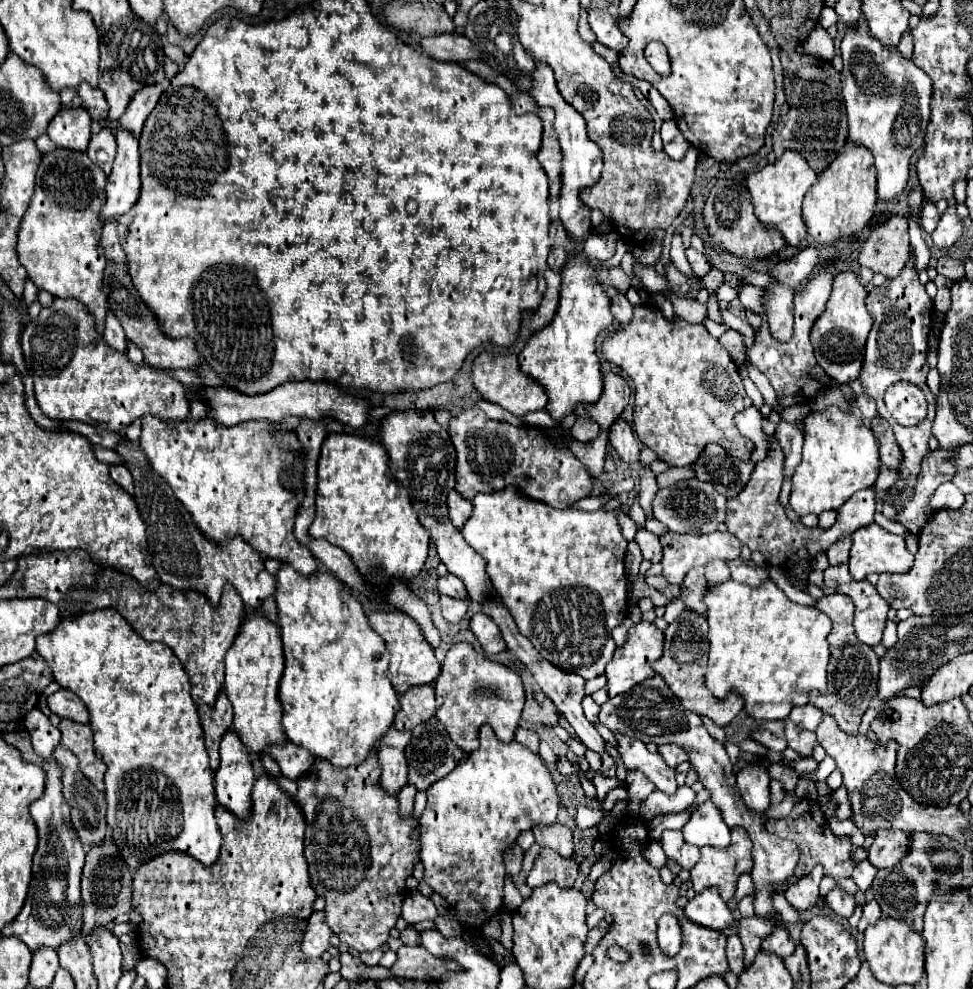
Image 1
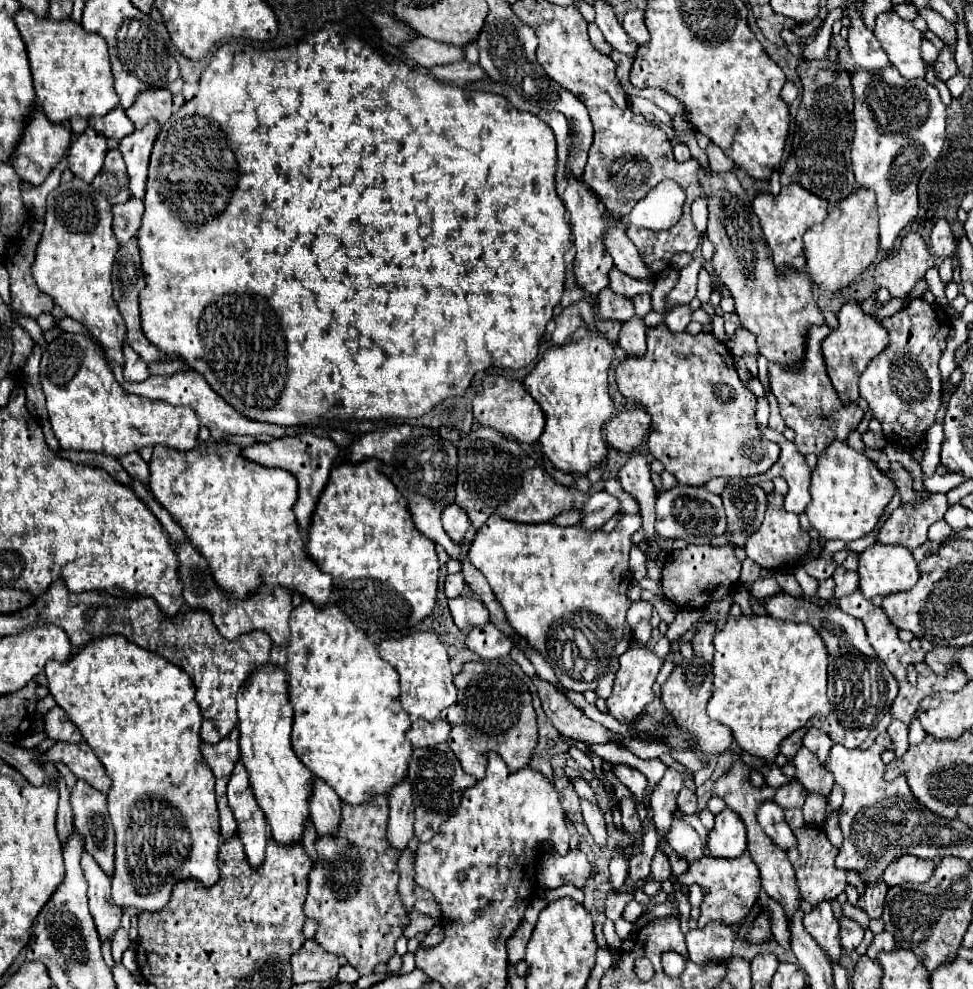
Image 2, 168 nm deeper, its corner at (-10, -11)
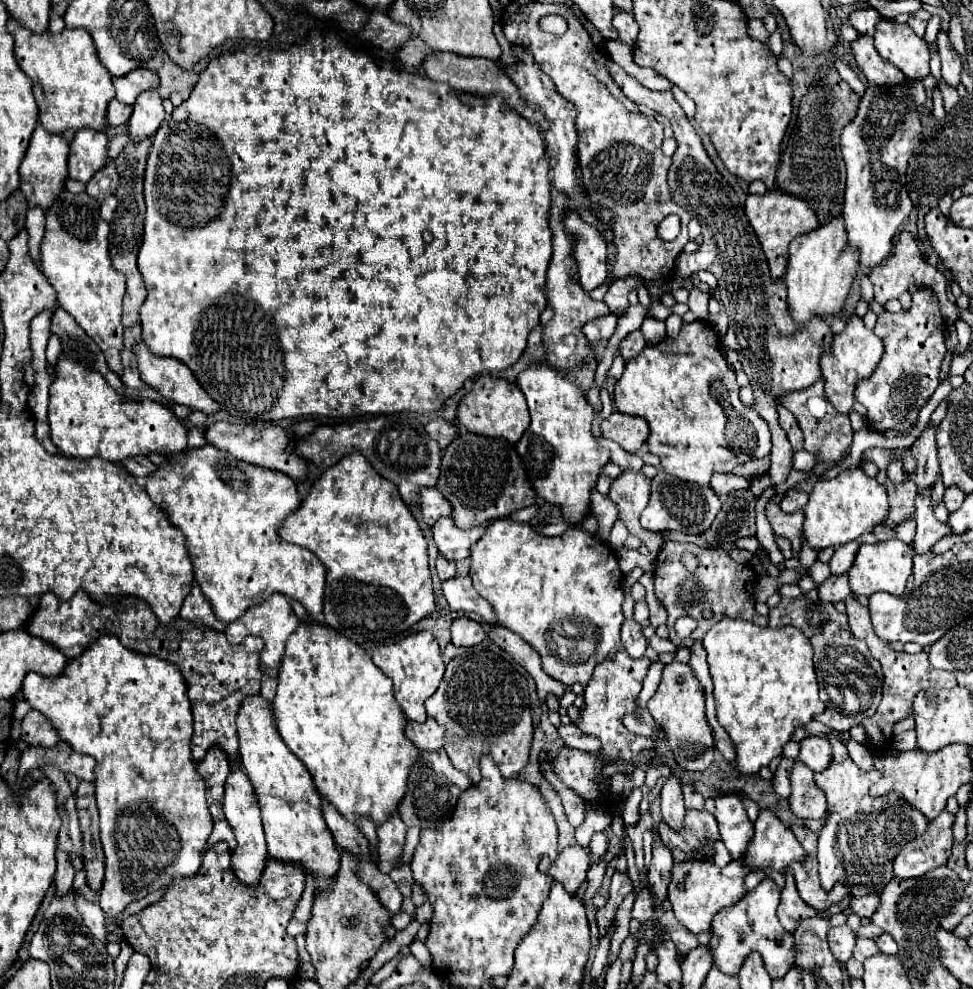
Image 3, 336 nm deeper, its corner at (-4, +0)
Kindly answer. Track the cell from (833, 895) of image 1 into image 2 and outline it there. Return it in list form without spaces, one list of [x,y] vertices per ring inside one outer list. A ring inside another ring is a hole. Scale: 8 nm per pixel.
[[[843,918],[841,920],[841,930],[839,930],[839,942],[841,942],[841,948],[843,950],[855,950],[861,940],[863,940],[863,928],[851,920],[851,918]]]

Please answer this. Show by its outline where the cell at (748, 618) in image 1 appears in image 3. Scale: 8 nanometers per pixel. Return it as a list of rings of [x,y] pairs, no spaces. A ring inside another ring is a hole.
[[[731,617],[721,619],[707,631],[703,647],[715,685],[717,721],[737,747],[739,771],[757,773],[773,757],[781,755],[783,745],[797,727],[809,723],[825,709],[825,703],[819,699],[813,647],[793,625],[771,629]]]

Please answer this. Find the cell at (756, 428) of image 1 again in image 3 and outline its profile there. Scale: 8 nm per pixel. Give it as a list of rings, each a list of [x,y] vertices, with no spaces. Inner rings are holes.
[[[766,473],[752,479],[749,489],[751,489],[752,493],[755,495],[755,499],[758,499],[761,493],[770,485],[770,476]]]

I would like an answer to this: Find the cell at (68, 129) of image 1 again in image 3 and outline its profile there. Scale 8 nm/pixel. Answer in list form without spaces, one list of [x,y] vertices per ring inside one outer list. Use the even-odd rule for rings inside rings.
[[[85,127],[75,133],[69,151],[69,177],[87,183],[107,163],[107,133]]]

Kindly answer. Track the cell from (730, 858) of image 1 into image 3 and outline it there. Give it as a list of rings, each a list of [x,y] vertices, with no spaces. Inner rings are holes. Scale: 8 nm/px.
[[[743,857],[733,859],[727,867],[717,867],[711,859],[689,859],[683,863],[675,863],[673,881],[669,885],[669,901],[675,917],[695,935],[699,935],[701,931],[707,931],[713,923],[713,917],[721,909],[731,907],[741,899],[741,895],[745,895],[747,889],[743,885],[743,879],[747,873],[749,869],[745,867]],[[679,883],[683,883],[683,889],[677,887]]]

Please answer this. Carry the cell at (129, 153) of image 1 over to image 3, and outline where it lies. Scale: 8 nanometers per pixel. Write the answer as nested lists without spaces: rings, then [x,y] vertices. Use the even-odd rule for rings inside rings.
[[[145,91],[137,97],[133,107],[133,115],[127,123],[127,133],[133,143],[141,143],[151,137],[159,125],[165,121],[165,109],[161,105],[161,97],[157,91]]]

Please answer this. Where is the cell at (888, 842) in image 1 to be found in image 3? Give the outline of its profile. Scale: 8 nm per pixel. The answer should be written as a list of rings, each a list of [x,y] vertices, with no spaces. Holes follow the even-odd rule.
[[[947,809],[933,821],[933,833],[925,833],[909,841],[895,857],[893,869],[901,879],[921,877],[929,869],[945,865],[953,847],[955,815]]]

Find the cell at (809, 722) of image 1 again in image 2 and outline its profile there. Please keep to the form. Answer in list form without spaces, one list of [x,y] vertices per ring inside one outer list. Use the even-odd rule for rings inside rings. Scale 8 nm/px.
[[[811,726],[807,736],[805,736],[805,740],[803,740],[803,746],[807,750],[811,750],[811,754],[815,754],[821,764],[825,764],[827,758],[829,758],[829,750],[831,750],[833,742],[831,742],[831,738],[825,732],[821,732],[821,730]]]

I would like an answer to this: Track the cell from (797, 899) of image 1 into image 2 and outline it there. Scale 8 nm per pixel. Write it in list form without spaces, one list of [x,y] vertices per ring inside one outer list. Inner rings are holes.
[[[821,902],[819,908],[807,912],[803,916],[803,926],[811,934],[811,938],[825,950],[831,962],[839,962],[841,946],[839,946],[839,922],[831,912],[829,902]]]

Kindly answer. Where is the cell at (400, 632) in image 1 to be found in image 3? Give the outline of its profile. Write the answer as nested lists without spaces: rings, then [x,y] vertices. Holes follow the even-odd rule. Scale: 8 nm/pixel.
[[[429,631],[411,633],[397,643],[375,647],[371,651],[371,659],[387,677],[393,679],[395,699],[401,705],[407,719],[413,719],[419,723],[425,721],[427,713],[425,713],[423,703],[425,703],[425,699],[429,699],[437,691],[441,677],[445,673],[445,663],[441,659],[441,649],[439,649],[437,639]]]

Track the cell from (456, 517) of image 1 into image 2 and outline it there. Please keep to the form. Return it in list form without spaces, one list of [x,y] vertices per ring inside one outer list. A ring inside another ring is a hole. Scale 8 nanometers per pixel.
[[[451,504],[451,506],[447,506],[447,510],[443,510],[441,522],[443,522],[443,530],[447,532],[447,536],[451,540],[455,540],[457,544],[465,540],[465,534],[471,526],[467,514],[457,504]]]

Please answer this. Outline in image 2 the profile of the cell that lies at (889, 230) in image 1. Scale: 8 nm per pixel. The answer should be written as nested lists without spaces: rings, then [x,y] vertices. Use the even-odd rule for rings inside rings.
[[[917,232],[903,236],[897,252],[875,266],[875,282],[889,290],[891,298],[907,298],[913,286],[935,266],[935,258]]]

